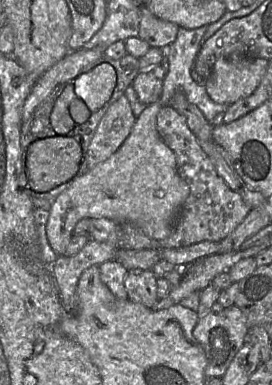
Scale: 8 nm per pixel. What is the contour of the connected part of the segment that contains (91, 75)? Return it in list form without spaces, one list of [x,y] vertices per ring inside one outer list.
[[[101,63],[73,81],[74,93],[94,113],[110,99],[116,85],[116,72],[108,63]]]

